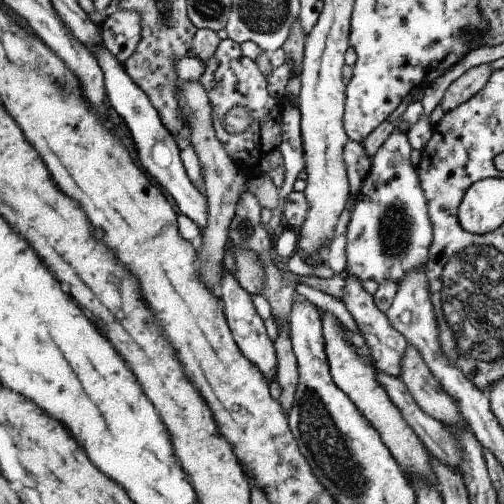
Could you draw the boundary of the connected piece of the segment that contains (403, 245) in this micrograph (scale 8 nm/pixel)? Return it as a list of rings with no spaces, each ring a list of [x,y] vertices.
[[[393,132],[388,140],[382,143],[371,158],[371,168],[362,182],[357,195],[355,208],[352,211],[346,233],[346,267],[341,276],[354,277],[360,282],[374,280],[379,285],[386,281],[401,283],[405,274],[424,268],[429,259],[429,248],[433,241],[433,226],[428,214],[426,200],[416,166],[410,161],[407,133]]]

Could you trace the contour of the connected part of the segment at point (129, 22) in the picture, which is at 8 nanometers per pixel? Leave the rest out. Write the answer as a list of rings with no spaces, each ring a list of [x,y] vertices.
[[[120,9],[102,26],[105,44],[126,64],[143,39],[143,18],[138,11]]]

